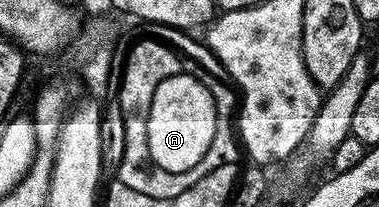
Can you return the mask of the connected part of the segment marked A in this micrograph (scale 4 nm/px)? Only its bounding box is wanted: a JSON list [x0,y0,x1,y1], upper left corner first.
[148,71,216,173]

